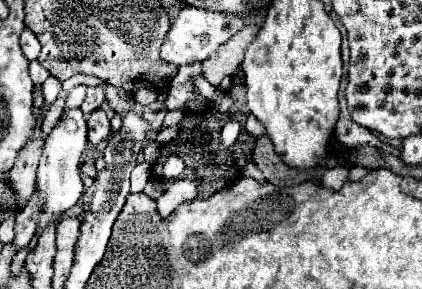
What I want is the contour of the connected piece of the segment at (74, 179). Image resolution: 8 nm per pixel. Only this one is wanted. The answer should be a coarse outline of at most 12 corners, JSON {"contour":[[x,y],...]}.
{"contour":[[70,109],[40,157],[36,235],[82,197],[86,119]]}

